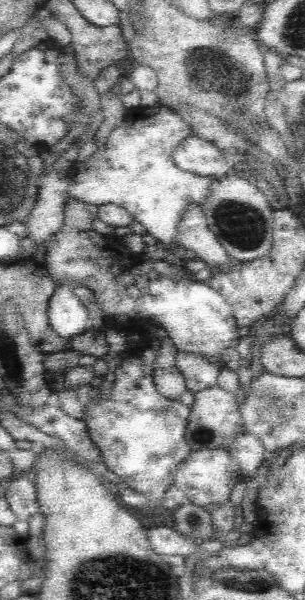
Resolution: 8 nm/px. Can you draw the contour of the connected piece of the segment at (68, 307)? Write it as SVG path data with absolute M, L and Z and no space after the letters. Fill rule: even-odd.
M60 285L50 297L48 309L50 327L66 341L90 329L90 311L74 295L74 289L74 285Z

